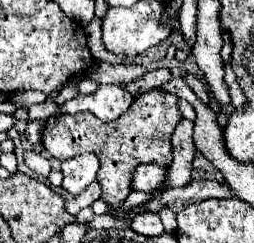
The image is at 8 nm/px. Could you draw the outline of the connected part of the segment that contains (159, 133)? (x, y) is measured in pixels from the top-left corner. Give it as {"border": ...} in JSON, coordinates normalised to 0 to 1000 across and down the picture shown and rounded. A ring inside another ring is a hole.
{"border":[[[602,366],[539,399],[516,424],[508,457],[492,457],[461,498],[437,506],[406,506],[382,481],[366,481],[366,465],[335,465],[335,457],[295,473],[232,465],[217,481],[193,481],[169,531],[169,605],[217,654],[240,663],[303,646],[327,621],[382,638],[398,679],[382,712],[382,753],[398,761],[398,819],[429,852],[461,860],[516,794],[516,728],[539,679],[602,671],[602,663],[665,679],[681,663],[673,556],[713,490],[720,473],[705,457],[697,391],[626,383],[618,366]]]}

